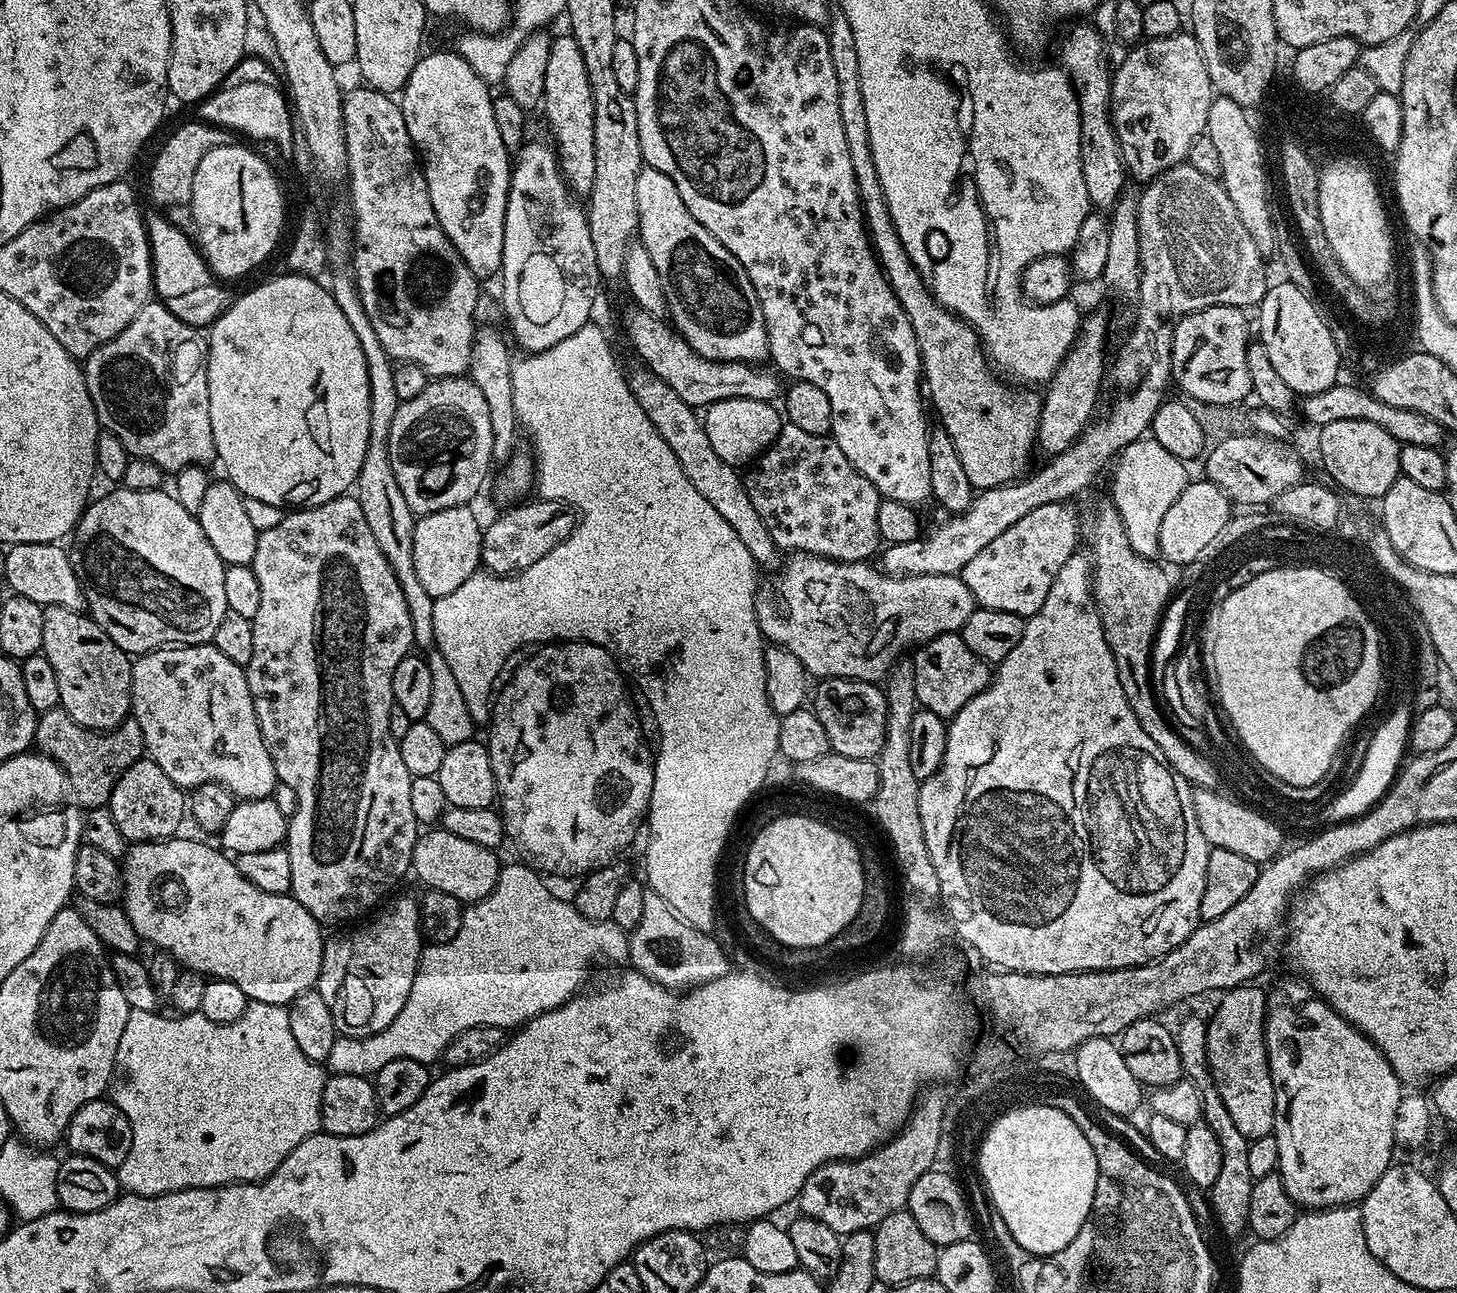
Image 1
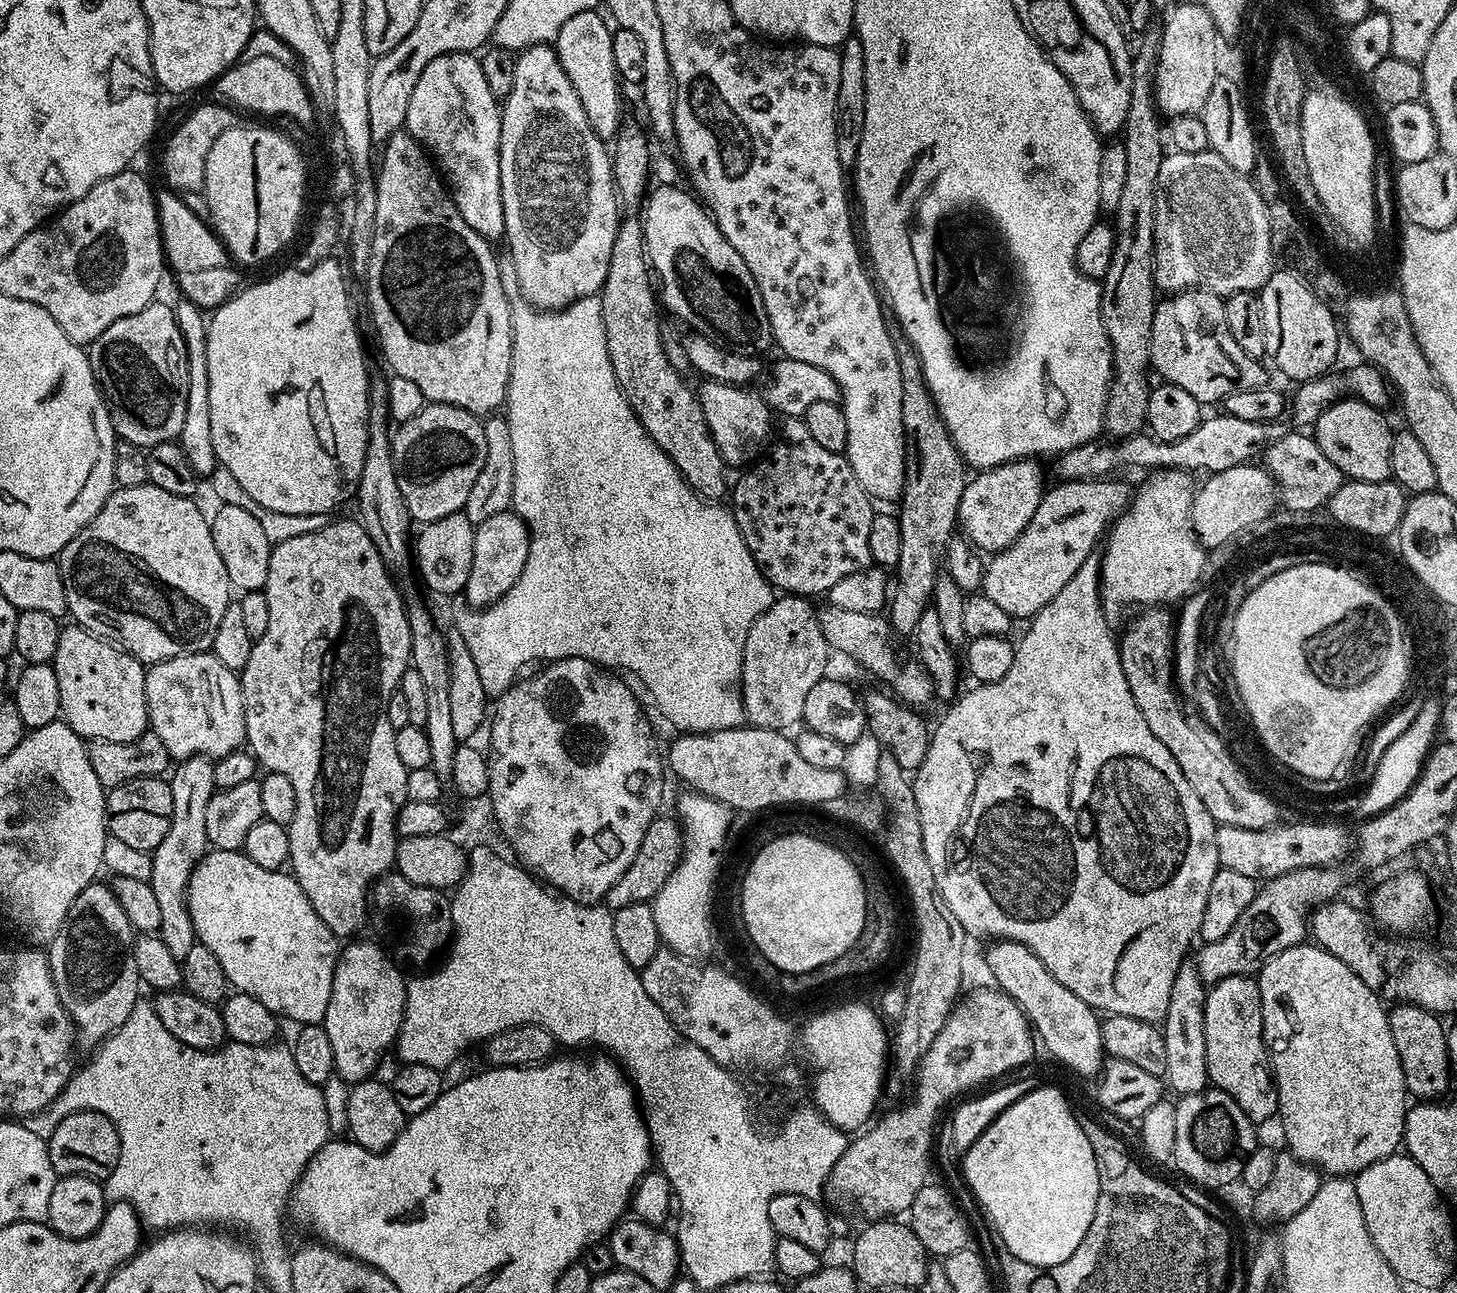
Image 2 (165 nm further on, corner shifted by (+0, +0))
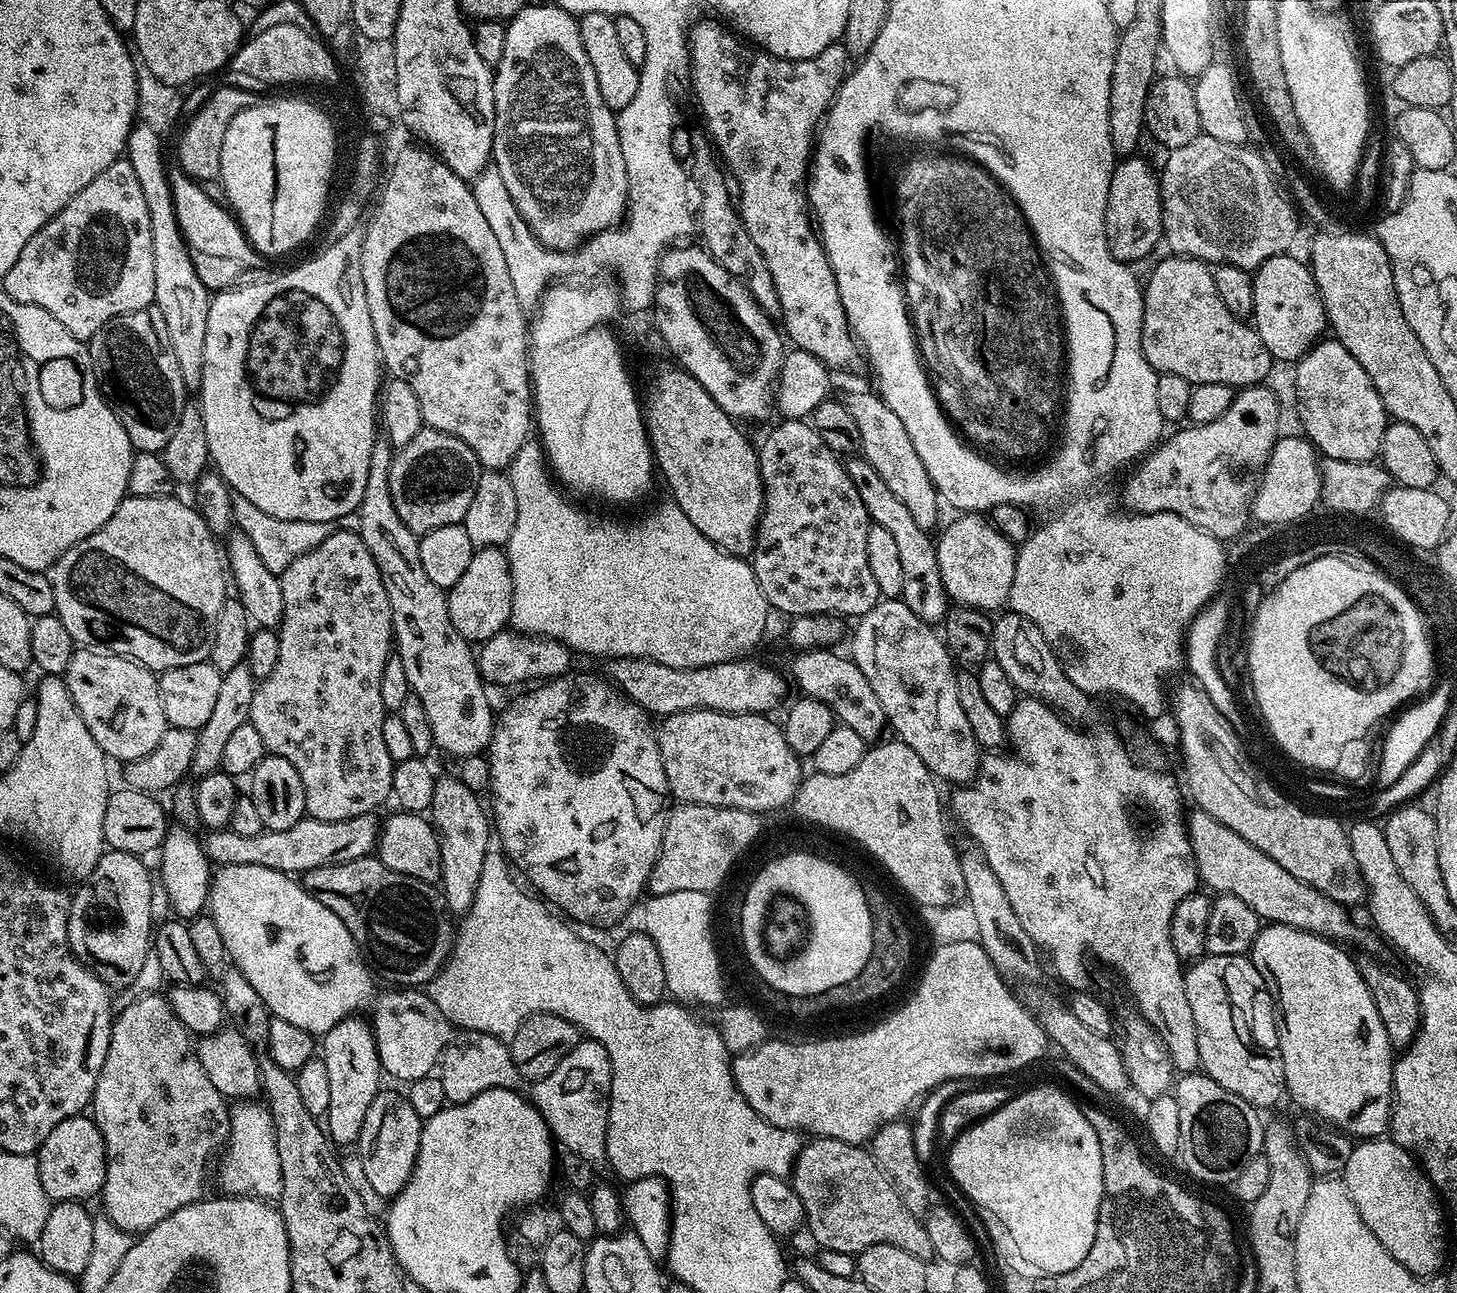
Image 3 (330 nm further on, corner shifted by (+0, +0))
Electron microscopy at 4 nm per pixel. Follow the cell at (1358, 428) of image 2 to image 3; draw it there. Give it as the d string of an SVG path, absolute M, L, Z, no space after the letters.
M1324 338L1295 363L1298 372L1297 409L1305 426L1304 435L1312 441L1317 453L1329 460L1375 461L1379 457L1382 434L1388 429L1390 417L1378 390L1374 390L1374 382L1370 382L1370 374L1358 366L1358 358L1354 358L1354 354L1350 354L1350 350L1346 350L1339 340Z

